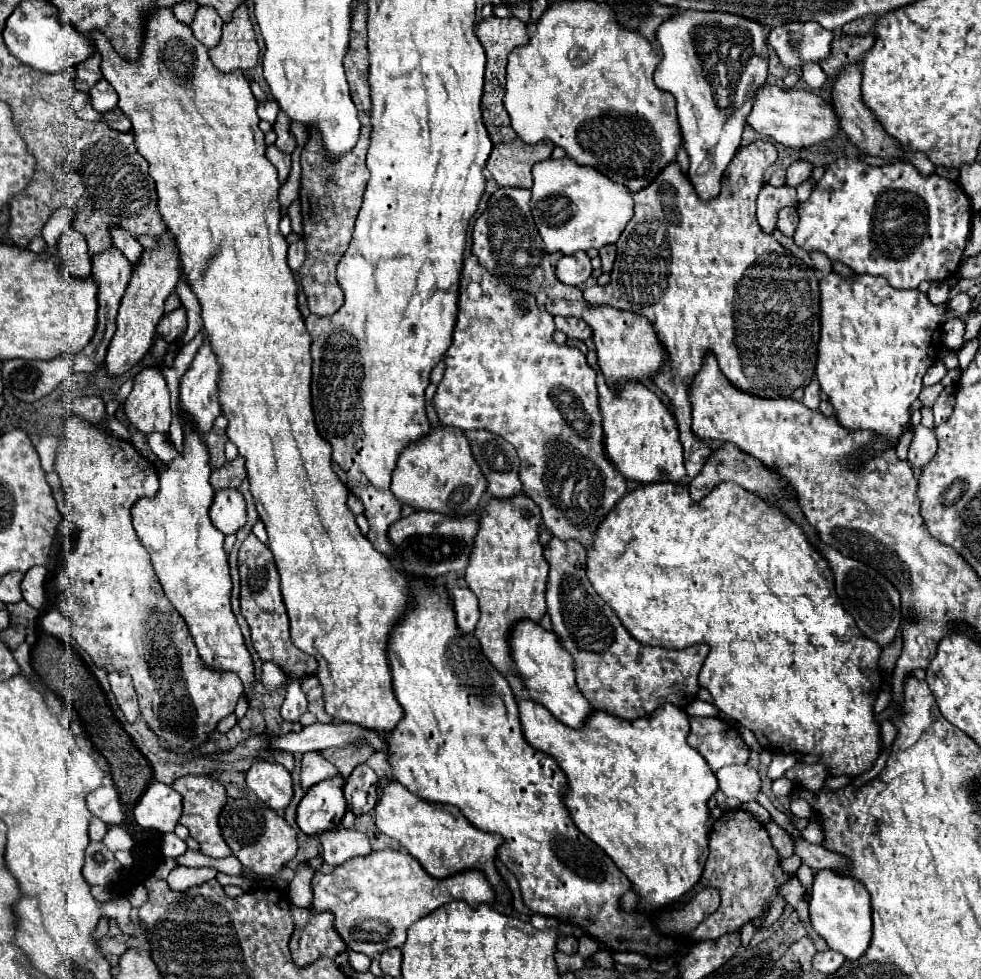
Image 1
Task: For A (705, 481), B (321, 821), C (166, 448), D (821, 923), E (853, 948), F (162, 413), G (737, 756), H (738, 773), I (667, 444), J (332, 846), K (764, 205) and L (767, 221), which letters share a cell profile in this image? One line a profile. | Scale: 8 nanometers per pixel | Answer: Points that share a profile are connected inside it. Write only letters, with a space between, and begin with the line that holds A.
A
B
C
D E
F
G
H
I
J
K L

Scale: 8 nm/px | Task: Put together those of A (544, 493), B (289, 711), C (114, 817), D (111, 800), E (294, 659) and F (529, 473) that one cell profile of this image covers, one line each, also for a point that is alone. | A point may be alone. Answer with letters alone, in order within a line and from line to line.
A F
B
C D
E

